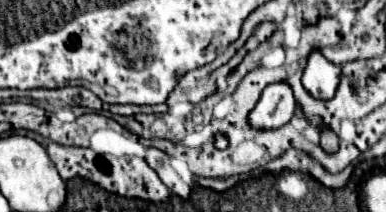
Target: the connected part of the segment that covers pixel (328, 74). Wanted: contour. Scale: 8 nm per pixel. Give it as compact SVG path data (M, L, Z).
M317 50L311 52L307 68L303 72L303 88L321 100L331 100L337 92L337 84L339 84L339 66L327 62Z

